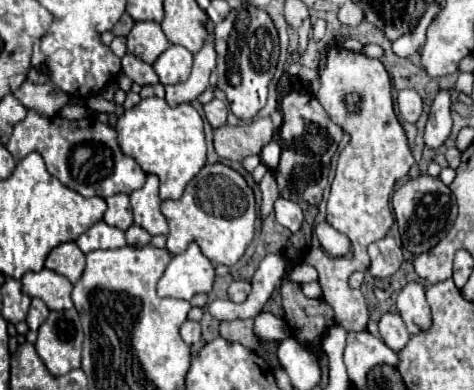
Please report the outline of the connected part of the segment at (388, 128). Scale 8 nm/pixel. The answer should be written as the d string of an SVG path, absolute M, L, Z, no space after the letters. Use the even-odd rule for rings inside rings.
M332 47L326 57L326 67L322 69L322 87L318 89L316 99L322 103L330 119L350 135L350 143L338 157L338 171L330 187L326 205L328 223L350 237L354 269L368 271L370 259L366 249L390 231L394 223L388 207L390 195L396 181L406 177L414 163L406 133L394 113L390 75L378 59ZM346 93L358 93L362 97L358 115L348 113L348 107L344 105Z

